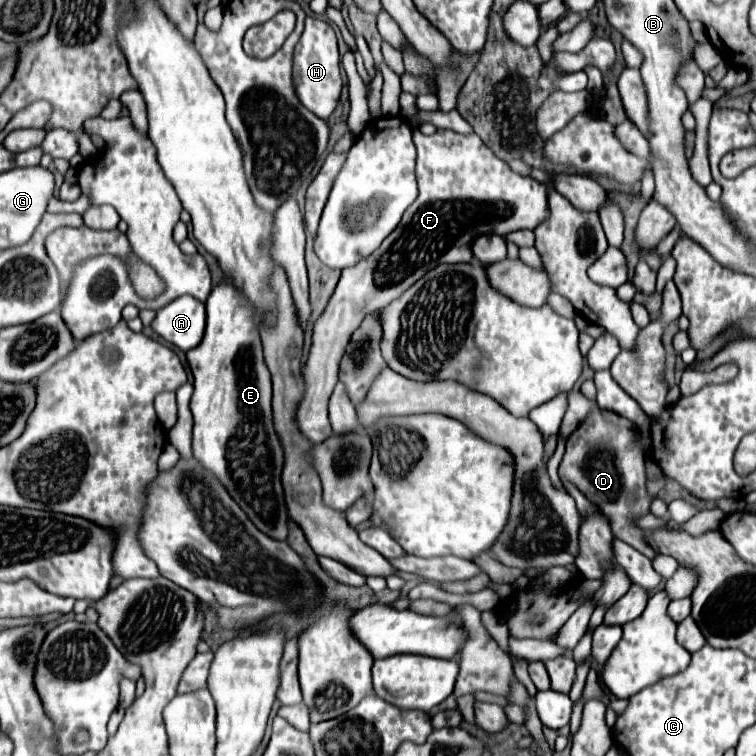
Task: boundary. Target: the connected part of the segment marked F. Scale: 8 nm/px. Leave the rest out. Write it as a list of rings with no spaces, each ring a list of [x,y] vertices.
[[[414,128],[412,136],[418,150],[416,176],[420,194],[416,202],[404,212],[396,230],[376,252],[372,252],[372,256],[342,270],[328,306],[314,322],[310,354],[302,368],[304,398],[296,410],[296,424],[302,436],[316,444],[332,436],[328,400],[338,382],[340,360],[346,346],[368,314],[388,306],[434,266],[444,262],[472,262],[472,242],[478,236],[506,236],[522,228],[532,230],[546,218],[548,188],[528,176],[512,172],[504,160],[492,156],[492,150],[480,136],[462,136],[450,130],[438,130],[432,136],[424,136],[418,128]]]

